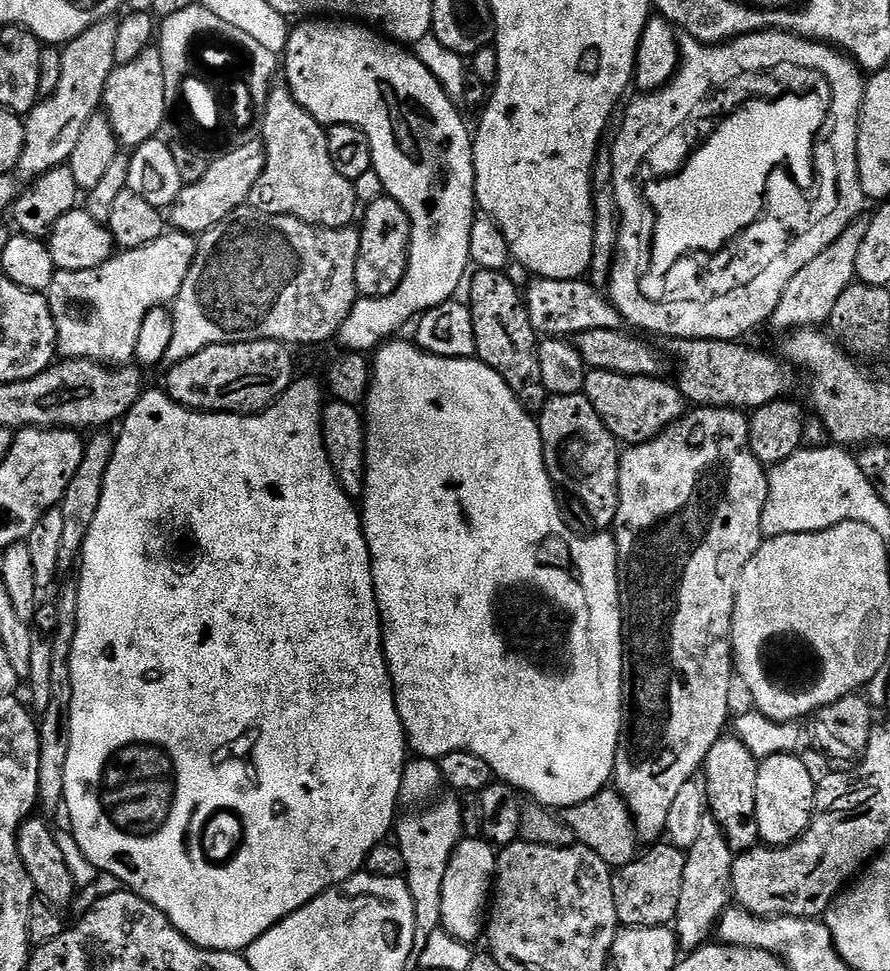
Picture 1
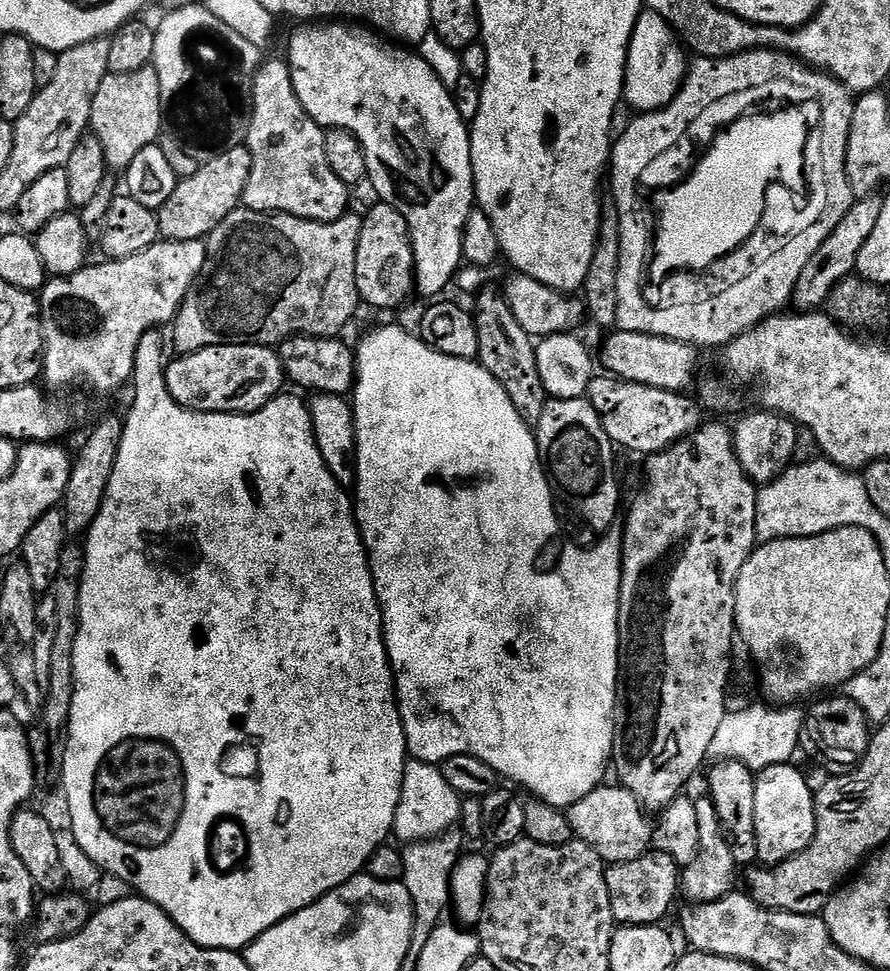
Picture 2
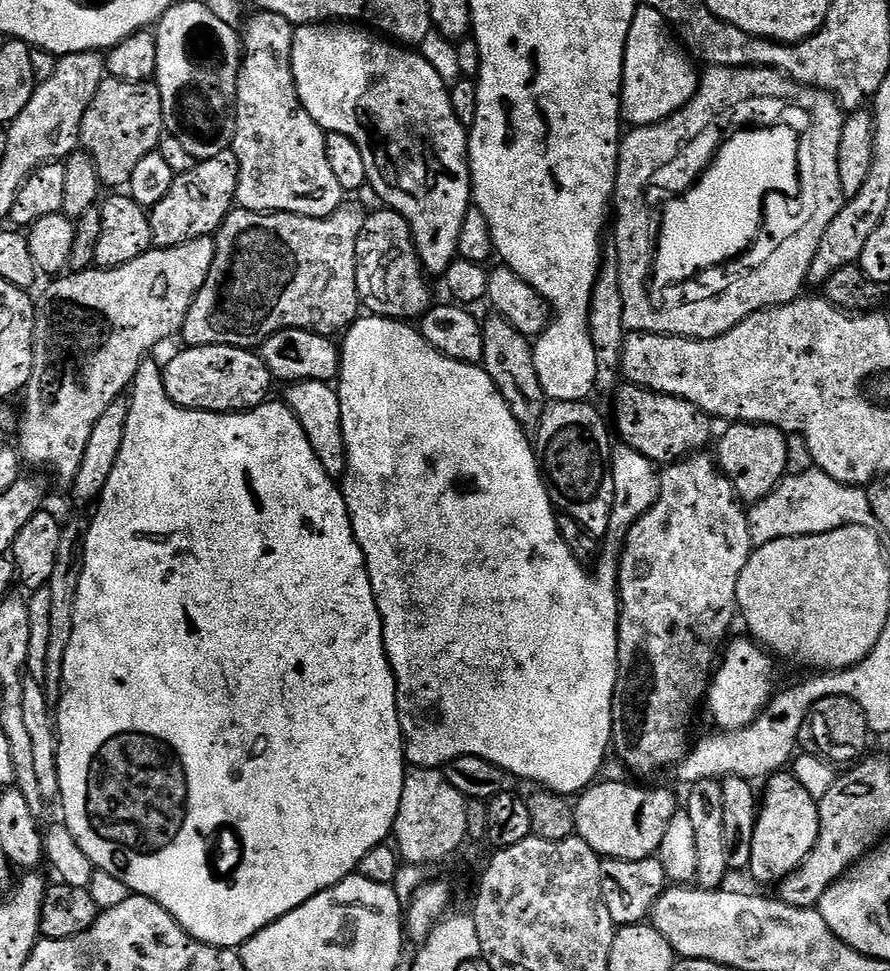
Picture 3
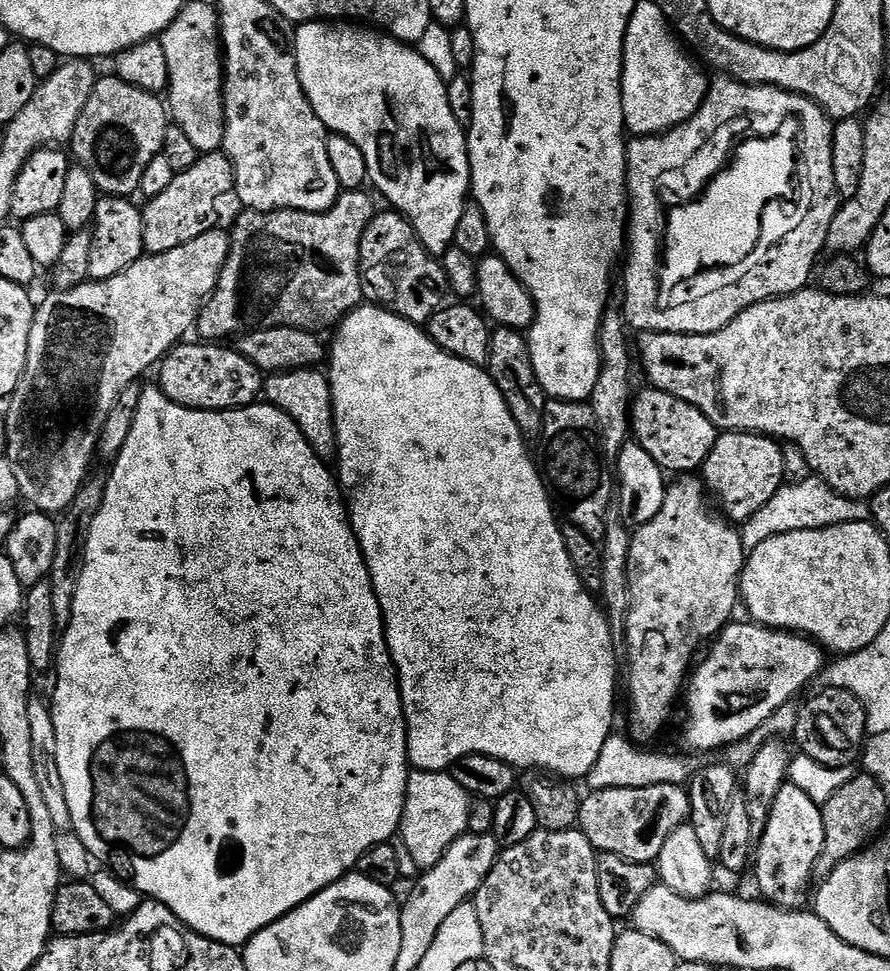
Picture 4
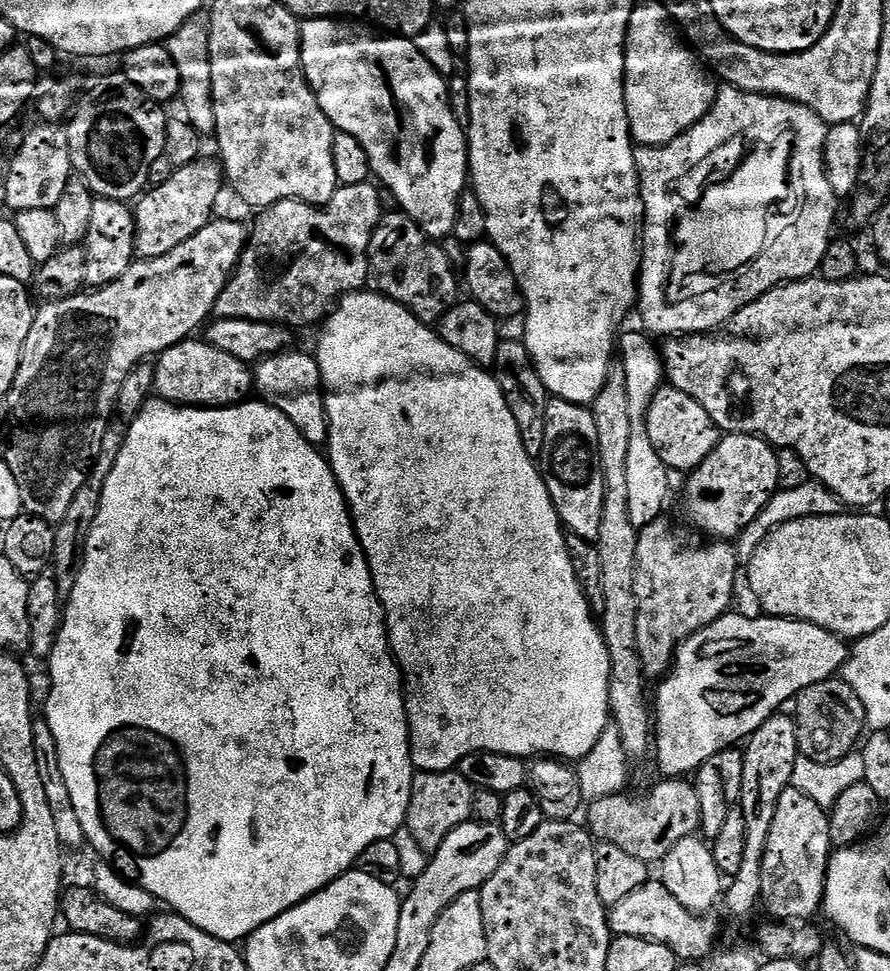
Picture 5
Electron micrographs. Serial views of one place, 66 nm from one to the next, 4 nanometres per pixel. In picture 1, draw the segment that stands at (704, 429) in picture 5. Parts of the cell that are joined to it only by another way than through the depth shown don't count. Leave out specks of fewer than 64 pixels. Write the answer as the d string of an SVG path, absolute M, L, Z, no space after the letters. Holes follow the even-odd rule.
M593 368L585 375L582 394L590 402L590 406L598 410L598 418L602 418L606 430L610 430L610 434L624 446L644 444L647 440L652 440L660 432L665 432L686 411L686 401L679 387L675 383L667 384L664 378L654 376L627 376L610 370Z

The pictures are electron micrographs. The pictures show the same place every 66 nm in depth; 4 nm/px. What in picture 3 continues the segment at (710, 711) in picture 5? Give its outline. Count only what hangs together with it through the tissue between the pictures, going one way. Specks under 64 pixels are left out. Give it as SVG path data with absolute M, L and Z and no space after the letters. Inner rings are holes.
M733 639L723 649L722 659L719 661L711 684L708 685L706 708L712 711L712 720L716 723L715 727L720 730L741 728L757 720L778 688L776 664L772 661L775 660L773 653L757 643L755 639L747 639L736 641Z

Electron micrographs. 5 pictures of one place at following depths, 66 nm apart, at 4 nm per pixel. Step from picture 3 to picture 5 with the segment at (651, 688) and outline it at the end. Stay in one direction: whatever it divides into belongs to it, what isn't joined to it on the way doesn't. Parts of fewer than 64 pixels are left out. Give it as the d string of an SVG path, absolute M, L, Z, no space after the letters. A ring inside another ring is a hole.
M661 518L647 525L639 533L637 542L636 605L638 606L638 654L644 663L645 677L660 678L667 673L675 655L676 649L684 641L689 640L696 632L710 626L729 611L732 595L736 592L736 549L728 542L704 542L708 544L687 544L680 532L675 532Z

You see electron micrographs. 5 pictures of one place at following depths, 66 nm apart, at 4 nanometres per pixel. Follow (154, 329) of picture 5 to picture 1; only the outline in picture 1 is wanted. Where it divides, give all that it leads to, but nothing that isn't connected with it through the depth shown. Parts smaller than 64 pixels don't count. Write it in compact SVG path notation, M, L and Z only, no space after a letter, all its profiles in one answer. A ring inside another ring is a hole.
M172 230L146 246L117 251L109 260L102 262L102 266L94 266L94 270L57 271L46 295L54 314L59 355L69 360L94 360L105 366L131 365L136 360L138 330L142 330L146 314L175 301L196 257L196 241L197 237Z

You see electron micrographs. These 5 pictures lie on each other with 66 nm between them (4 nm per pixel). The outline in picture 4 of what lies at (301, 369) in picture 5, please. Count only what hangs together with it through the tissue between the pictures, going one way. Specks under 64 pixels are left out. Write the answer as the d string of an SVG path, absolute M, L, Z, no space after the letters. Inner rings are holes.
M296 368L292 372L278 372L264 381L262 396L274 408L282 409L302 430L310 446L321 460L332 462L337 459L336 419L332 409L332 385L327 375L316 368Z

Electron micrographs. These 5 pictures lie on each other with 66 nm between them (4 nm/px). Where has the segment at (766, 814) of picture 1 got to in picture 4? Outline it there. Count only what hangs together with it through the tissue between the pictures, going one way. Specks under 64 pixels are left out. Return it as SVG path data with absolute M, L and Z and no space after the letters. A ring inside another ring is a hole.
M786 782L778 796L767 809L768 821L764 833L759 833L754 848L754 872L759 895L767 903L778 908L803 909L809 903L810 892L804 887L811 882L816 872L816 863L824 845L824 813L821 805L815 804L798 786Z

